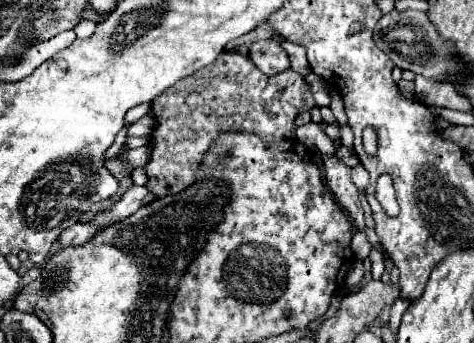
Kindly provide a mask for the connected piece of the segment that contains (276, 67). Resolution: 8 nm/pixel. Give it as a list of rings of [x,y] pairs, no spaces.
[[[266,39],[266,41],[252,43],[248,57],[268,77],[290,69],[290,59],[288,59],[286,51],[280,47],[280,43],[276,39]]]

